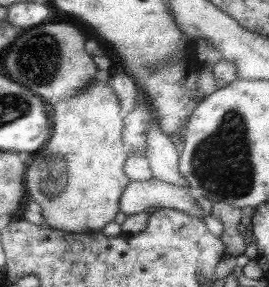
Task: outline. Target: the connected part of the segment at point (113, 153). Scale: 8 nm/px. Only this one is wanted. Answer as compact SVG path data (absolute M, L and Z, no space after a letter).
M93 79L93 81L91 81L91 85L86 88L85 92L82 92L77 96L69 97L69 99L65 99L63 101L57 101L50 105L49 118L50 136L43 144L43 147L40 147L39 151L31 156L33 161L31 161L29 165L26 165L23 176L23 182L25 185L24 191L26 192L27 200L32 200L34 203L39 205L43 221L45 221L45 223L47 223L50 228L53 228L53 230L81 233L89 233L89 231L100 231L104 225L107 225L107 223L111 223L111 221L113 221L115 213L119 211L119 197L123 191L123 188L127 185L127 182L129 182L129 179L127 179L123 173L123 162L125 162L125 158L127 158L128 151L127 146L125 146L125 142L123 142L121 139L123 115L119 107L119 101L117 101L117 97L115 97L113 91L110 90L109 82L97 81L96 79Z

